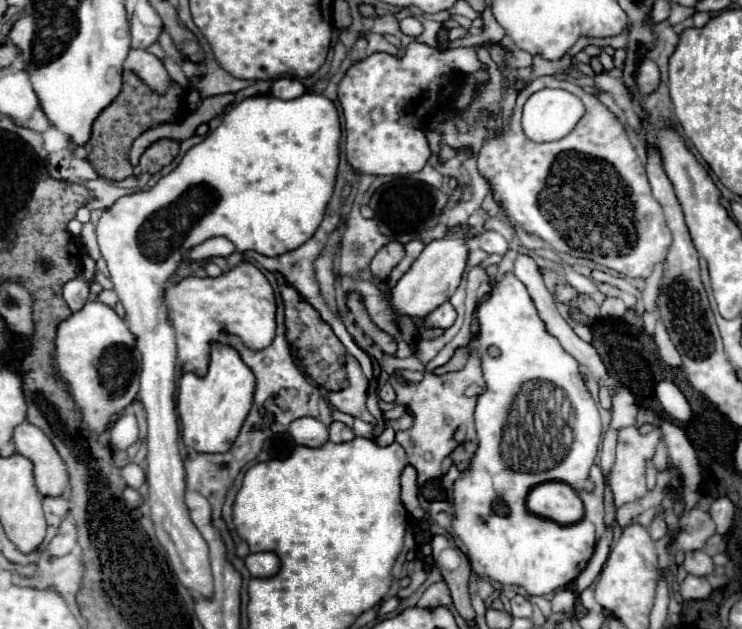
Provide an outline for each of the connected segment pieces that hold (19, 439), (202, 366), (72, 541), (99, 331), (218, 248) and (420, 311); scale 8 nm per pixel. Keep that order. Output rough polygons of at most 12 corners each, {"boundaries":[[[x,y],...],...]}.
{"boundaries":[[[34,424],[14,430],[16,452],[34,462],[42,496],[62,496],[66,464]],[[248,262],[166,290],[184,372],[206,372],[222,330],[274,340],[276,304]],[[70,518],[46,546],[50,558],[60,558],[76,548],[76,526]],[[90,298],[56,334],[56,372],[92,436],[138,394],[136,338]],[[212,238],[190,250],[190,262],[206,262],[234,252],[228,238]],[[466,228],[426,244],[388,306],[428,316],[458,288]]]}

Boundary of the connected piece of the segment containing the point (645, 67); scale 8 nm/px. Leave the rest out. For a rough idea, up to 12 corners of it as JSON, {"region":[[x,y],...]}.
{"region":[[644,60],[636,70],[640,94],[652,94],[660,86],[656,62]]}

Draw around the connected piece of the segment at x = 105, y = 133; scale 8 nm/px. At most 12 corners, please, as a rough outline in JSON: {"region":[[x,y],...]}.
{"region":[[124,72],[120,94],[92,124],[88,160],[100,176],[134,176],[130,146],[172,122],[184,92],[152,92]]}

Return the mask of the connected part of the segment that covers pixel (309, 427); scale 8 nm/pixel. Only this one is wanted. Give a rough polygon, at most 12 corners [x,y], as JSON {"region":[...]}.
{"region":[[298,418],[288,428],[296,444],[320,448],[328,428],[318,418]]}

